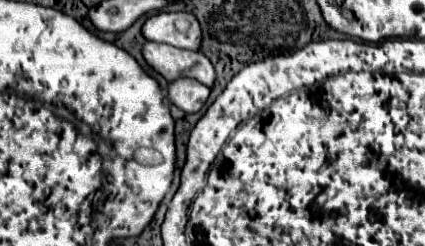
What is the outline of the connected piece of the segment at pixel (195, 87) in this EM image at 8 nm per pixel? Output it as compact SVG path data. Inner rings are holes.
M180 78L170 84L168 98L184 112L200 112L210 96L210 88L202 86L198 80Z

